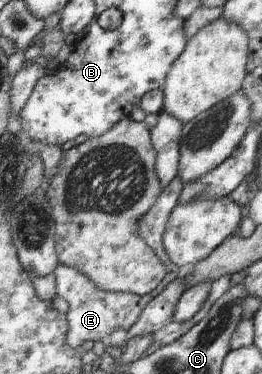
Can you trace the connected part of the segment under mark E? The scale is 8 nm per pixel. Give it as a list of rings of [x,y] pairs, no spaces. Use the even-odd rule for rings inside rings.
[[[61,263],[55,267],[53,275],[56,277],[57,296],[63,297],[69,303],[68,311],[65,313],[68,325],[66,340],[69,347],[76,350],[87,341],[106,341],[116,327],[122,328],[123,333],[126,334],[137,323],[137,318],[147,303],[153,299],[153,294],[140,296],[131,292],[101,291],[91,283],[91,279],[81,275],[75,268]]]

